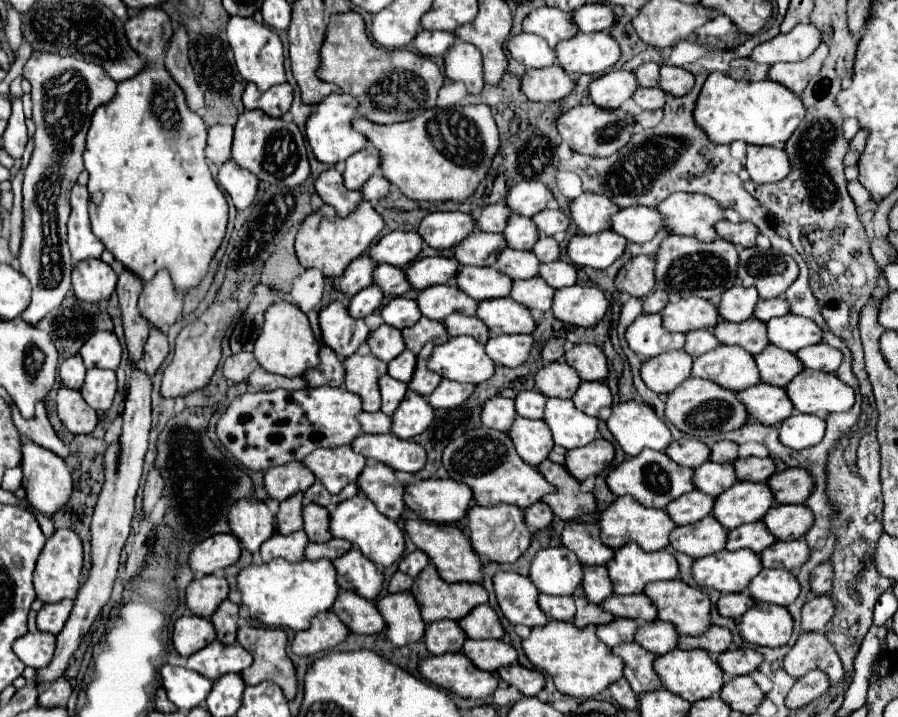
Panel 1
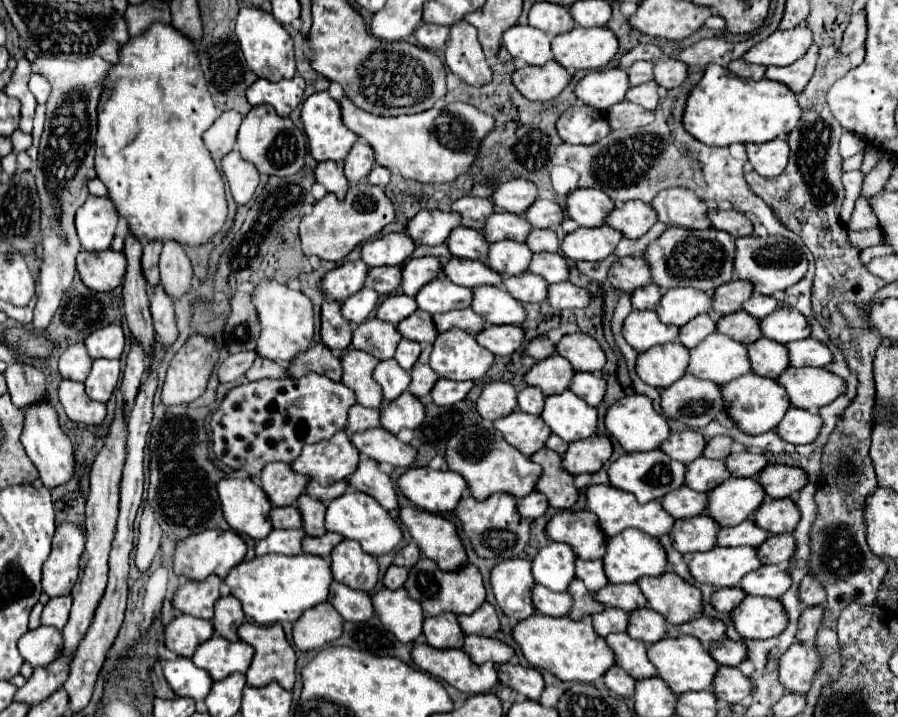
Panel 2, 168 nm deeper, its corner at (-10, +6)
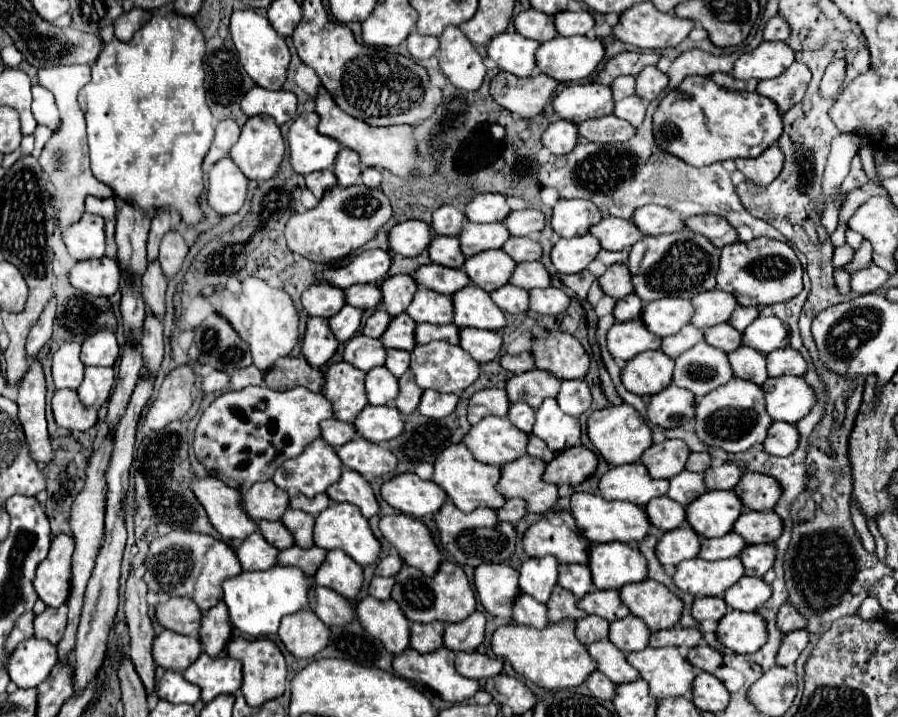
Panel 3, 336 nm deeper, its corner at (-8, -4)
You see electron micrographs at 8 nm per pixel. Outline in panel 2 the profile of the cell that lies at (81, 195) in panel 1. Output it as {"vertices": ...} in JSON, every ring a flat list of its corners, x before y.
{"vertices":[[89,196,75,214,75,228,83,250,101,252,111,246,119,214,109,198]]}

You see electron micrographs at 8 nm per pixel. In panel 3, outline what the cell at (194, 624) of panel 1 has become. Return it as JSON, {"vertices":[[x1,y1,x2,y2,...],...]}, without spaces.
{"vertices":[[163,630,153,642,153,658,165,670,183,672,201,654,199,636,183,636,173,630]]}

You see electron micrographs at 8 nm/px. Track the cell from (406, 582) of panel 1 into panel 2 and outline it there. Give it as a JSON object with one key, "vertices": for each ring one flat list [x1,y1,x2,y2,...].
{"vertices":[[389,566,387,572,385,572,385,576,383,576,383,584,389,590,401,588,405,584,405,580,407,580,407,570,401,568,401,566]]}

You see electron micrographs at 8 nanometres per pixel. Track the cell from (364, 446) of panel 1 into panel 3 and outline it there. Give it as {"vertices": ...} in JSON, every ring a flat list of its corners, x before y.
{"vertices":[[361,436,341,446,337,450,337,456,341,456,341,462,347,468,363,476,385,476,397,468,397,456,393,456,391,450,381,448,379,444,369,442]]}

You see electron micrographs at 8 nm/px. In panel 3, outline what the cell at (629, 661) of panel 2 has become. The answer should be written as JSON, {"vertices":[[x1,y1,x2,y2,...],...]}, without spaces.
{"vertices":[[611,642,589,644,587,650,591,658,599,664,599,672,603,672,615,684,625,684,639,678,639,672,627,662,625,654]]}

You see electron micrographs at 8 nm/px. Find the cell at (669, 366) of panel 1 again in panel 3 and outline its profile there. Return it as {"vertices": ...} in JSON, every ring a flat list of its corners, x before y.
{"vertices":[[661,350,643,352,627,362,621,372,625,388,639,396,653,396,665,390,673,378,675,360,665,356]]}

